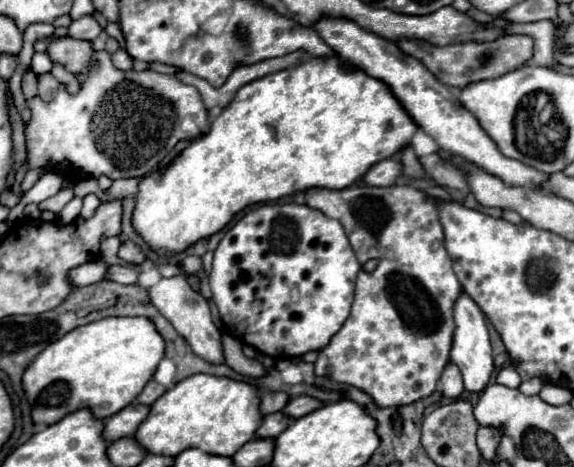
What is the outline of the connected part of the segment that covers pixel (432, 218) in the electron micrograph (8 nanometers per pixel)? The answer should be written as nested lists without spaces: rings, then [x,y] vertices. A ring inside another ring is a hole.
[[[409,185],[397,187],[349,187],[349,189],[311,189],[305,193],[307,205],[337,219],[361,263],[355,285],[355,301],[345,325],[333,335],[329,345],[319,351],[315,375],[329,377],[333,383],[345,383],[367,393],[377,407],[401,407],[429,397],[439,383],[439,377],[449,363],[453,345],[453,301],[463,293],[463,287],[451,267],[445,249],[445,233],[439,221],[441,201]],[[377,261],[373,273],[365,273],[363,265]]]

